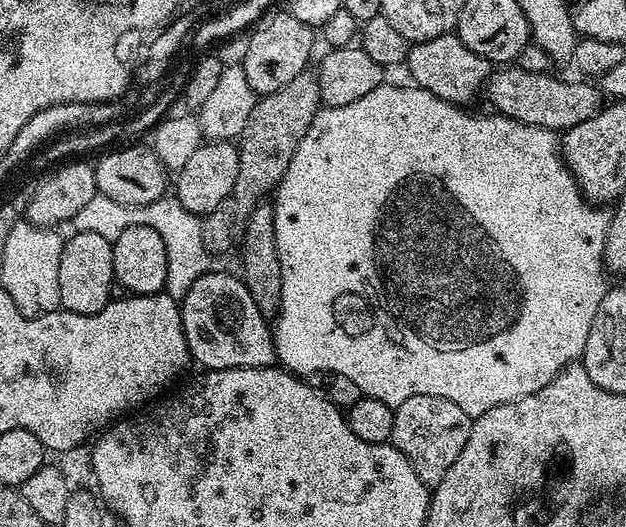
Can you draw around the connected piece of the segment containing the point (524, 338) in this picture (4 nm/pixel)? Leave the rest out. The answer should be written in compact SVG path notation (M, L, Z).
M383 84L372 88L368 96L360 96L360 100L352 100L352 104L343 106L326 106L319 109L312 120L312 128L304 132L304 140L300 140L300 148L296 148L296 156L292 156L292 164L288 164L288 172L284 172L281 182L276 187L272 198L274 207L274 223L276 224L276 248L280 252L282 265L282 309L278 311L272 326L274 350L278 353L278 362L290 373L299 376L317 376L327 372L348 376L348 380L356 383L356 388L367 398L384 400L384 404L395 407L404 404L408 396L444 396L444 400L452 400L452 404L460 404L470 419L479 418L484 412L496 408L500 404L516 402L524 396L532 396L532 392L540 392L544 384L553 380L564 367L577 363L581 359L584 348L588 344L588 336L592 332L592 320L596 320L596 312L604 300L608 289L607 271L604 269L602 257L604 244L610 228L610 214L605 209L587 201L578 187L574 174L566 167L560 153L560 138L553 130L536 128L511 118L505 118L497 112L489 112L481 118L478 114L469 114L469 109L453 106L450 102L440 100L432 92L420 90L413 84L406 86L389 86Z

